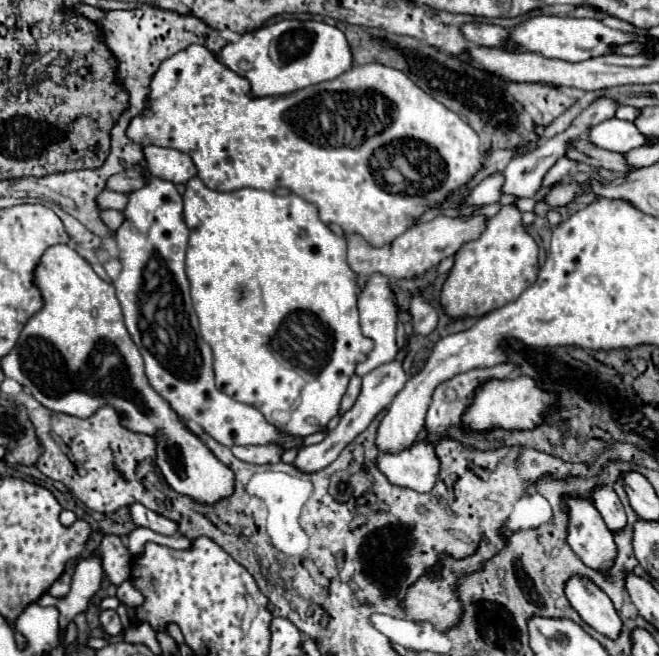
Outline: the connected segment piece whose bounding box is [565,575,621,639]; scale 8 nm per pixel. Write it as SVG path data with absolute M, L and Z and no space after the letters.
M571 575L565 581L565 595L571 607L581 615L581 619L595 631L617 637L621 631L621 619L611 603L611 599L585 575Z

